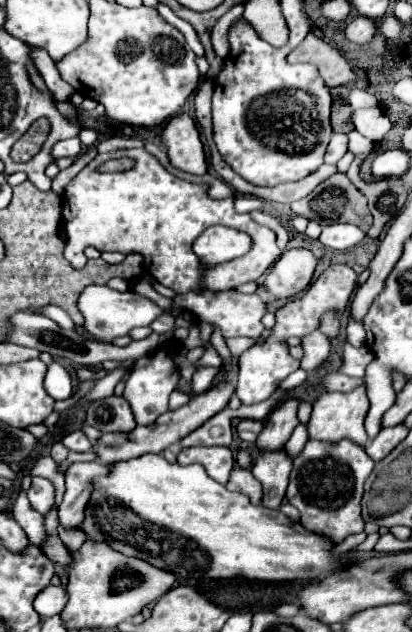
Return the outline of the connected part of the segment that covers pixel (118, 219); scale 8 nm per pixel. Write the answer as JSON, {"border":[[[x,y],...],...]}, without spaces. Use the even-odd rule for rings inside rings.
{"border":[[[117,150],[97,154],[67,184],[63,194],[63,224],[69,238],[65,258],[79,268],[81,252],[87,246],[93,246],[99,252],[137,252],[145,258],[145,270],[159,284],[173,288],[175,292],[225,292],[239,284],[259,280],[281,256],[281,250],[275,244],[275,234],[269,228],[255,224],[251,214],[237,214],[233,210],[233,198],[215,200],[208,196],[207,190],[206,184],[195,184],[171,176],[147,150]],[[121,156],[135,158],[137,178],[133,178],[129,172],[95,172],[101,162]],[[213,224],[247,230],[253,238],[251,252],[217,266],[203,266],[191,246],[193,240]]]}

